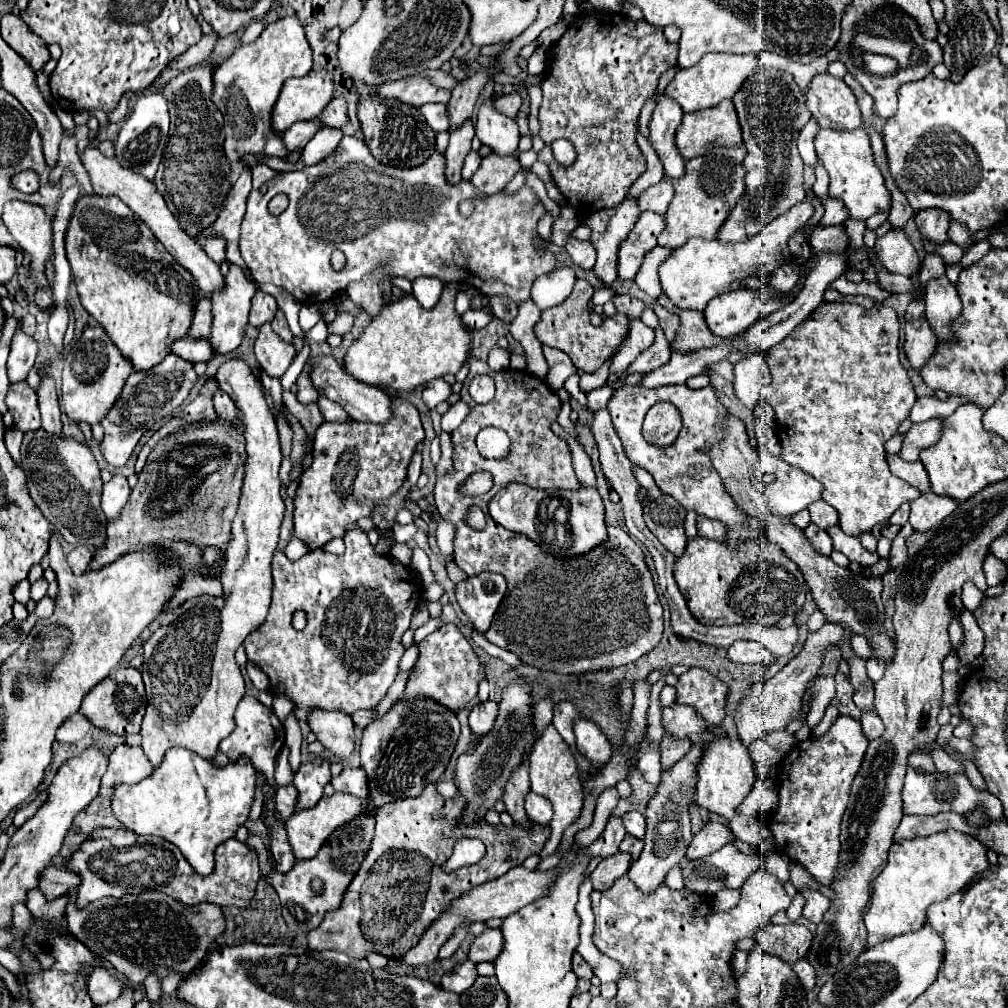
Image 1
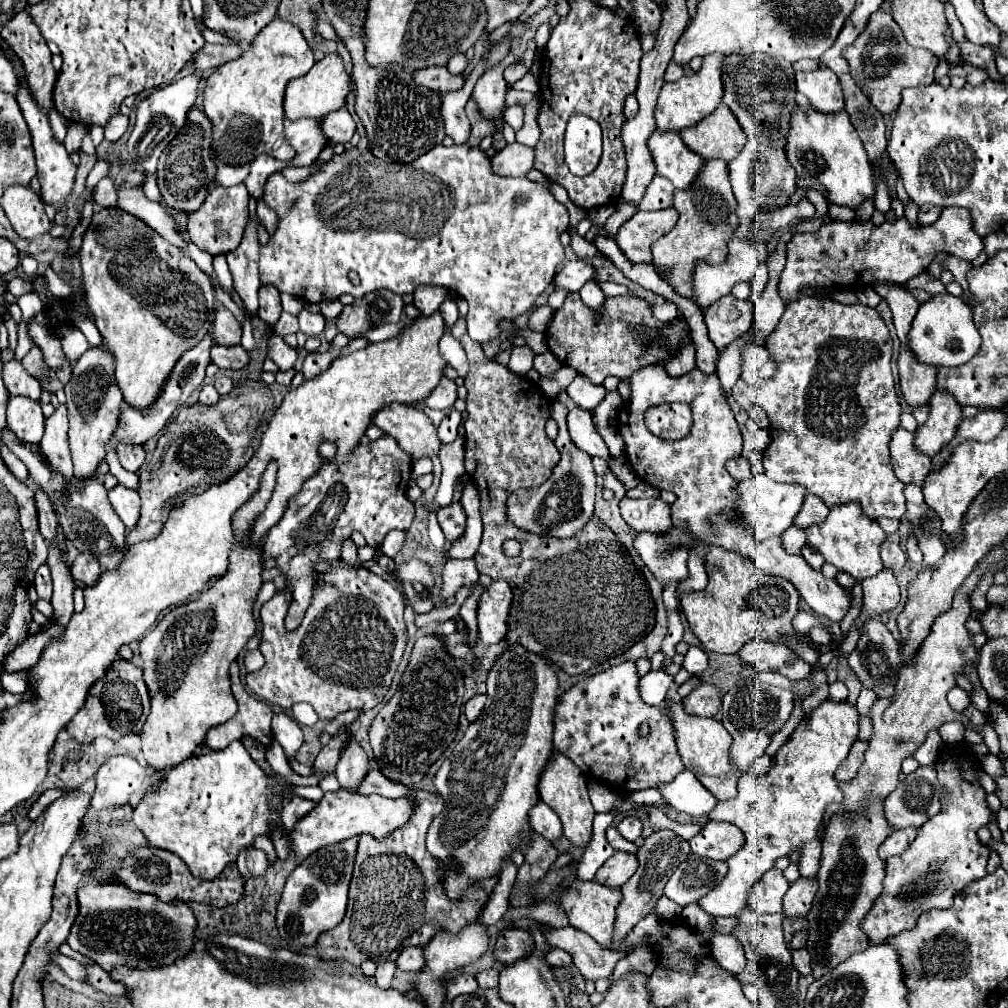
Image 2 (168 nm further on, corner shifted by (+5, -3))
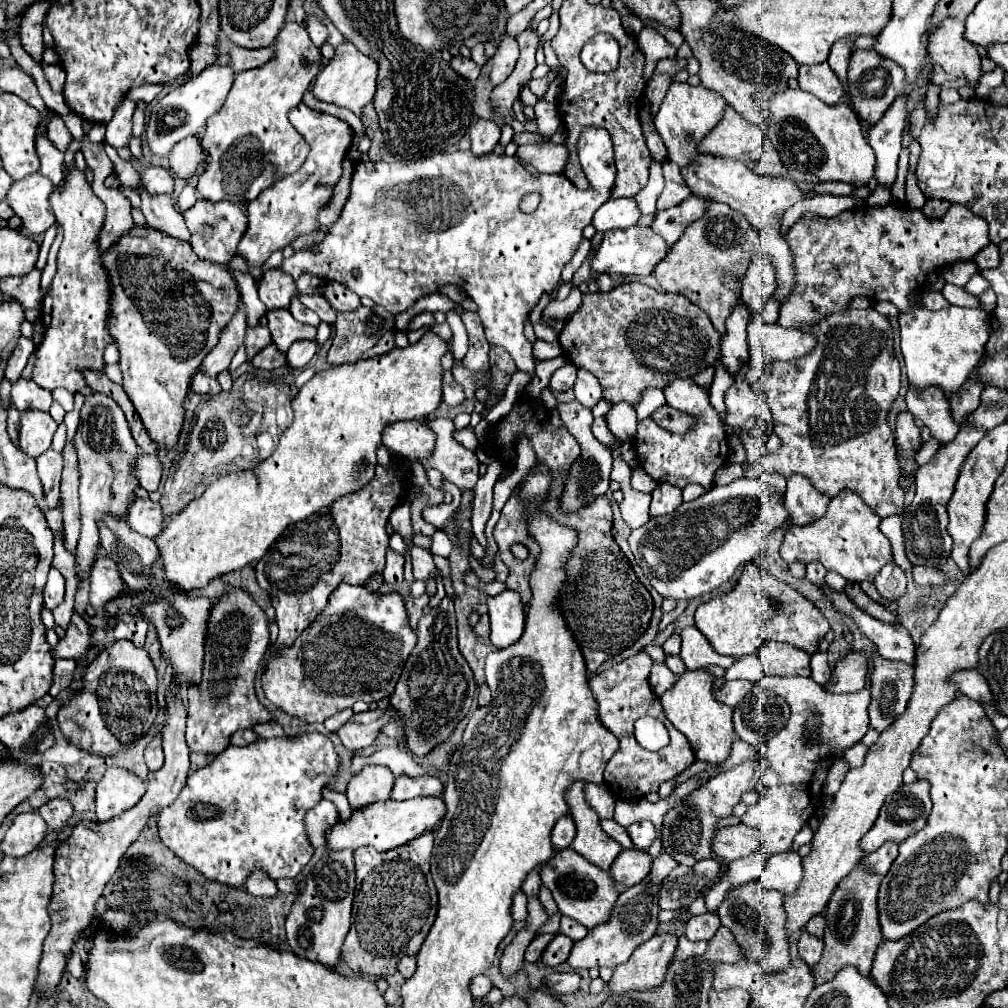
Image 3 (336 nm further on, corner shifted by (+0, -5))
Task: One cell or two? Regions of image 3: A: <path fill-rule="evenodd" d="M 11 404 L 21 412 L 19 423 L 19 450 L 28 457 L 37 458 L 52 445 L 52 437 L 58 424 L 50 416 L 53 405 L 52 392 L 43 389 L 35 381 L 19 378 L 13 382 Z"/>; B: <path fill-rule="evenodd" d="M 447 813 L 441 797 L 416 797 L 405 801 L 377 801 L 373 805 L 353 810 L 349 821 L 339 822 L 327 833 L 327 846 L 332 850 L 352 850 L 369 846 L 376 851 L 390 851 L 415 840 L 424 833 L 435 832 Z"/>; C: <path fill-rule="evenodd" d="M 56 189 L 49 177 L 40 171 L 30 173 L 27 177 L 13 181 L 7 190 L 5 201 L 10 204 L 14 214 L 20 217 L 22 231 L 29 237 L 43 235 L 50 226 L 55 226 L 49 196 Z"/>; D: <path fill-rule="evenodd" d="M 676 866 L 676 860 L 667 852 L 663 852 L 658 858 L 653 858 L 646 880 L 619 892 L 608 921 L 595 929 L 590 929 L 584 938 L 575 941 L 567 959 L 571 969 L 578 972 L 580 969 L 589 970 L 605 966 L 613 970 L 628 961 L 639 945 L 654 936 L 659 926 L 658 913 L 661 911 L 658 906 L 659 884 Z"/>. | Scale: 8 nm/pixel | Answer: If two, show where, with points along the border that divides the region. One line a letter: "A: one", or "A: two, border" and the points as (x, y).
A: two, border (21, 412), (28, 409), (48, 412)
B: one
C: one
D: one

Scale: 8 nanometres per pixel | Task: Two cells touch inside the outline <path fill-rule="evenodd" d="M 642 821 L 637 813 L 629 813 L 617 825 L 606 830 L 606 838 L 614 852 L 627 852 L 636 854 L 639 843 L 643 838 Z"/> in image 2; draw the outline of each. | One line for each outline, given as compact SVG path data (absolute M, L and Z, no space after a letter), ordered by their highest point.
M629 813L627 817L621 819L615 826L627 841L632 841L633 843L641 842L644 826L637 813Z
M614 825L608 827L606 830L606 838L614 852L619 851L636 854L638 851L639 843L627 841L625 837L622 837L621 833L619 833L619 830L617 830Z

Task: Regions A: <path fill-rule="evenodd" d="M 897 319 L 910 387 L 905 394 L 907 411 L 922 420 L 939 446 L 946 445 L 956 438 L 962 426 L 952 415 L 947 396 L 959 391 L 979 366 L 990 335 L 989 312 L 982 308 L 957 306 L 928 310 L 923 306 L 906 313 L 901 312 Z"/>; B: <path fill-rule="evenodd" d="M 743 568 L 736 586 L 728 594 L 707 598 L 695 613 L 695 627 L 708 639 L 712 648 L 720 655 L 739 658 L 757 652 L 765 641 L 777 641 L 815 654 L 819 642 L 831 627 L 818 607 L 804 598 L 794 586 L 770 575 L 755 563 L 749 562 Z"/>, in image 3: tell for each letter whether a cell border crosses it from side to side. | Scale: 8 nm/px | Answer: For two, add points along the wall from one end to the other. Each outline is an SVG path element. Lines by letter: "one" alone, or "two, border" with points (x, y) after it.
A: two, border (910, 388), (924, 390), (929, 387), (938, 387), (946, 396)
B: one

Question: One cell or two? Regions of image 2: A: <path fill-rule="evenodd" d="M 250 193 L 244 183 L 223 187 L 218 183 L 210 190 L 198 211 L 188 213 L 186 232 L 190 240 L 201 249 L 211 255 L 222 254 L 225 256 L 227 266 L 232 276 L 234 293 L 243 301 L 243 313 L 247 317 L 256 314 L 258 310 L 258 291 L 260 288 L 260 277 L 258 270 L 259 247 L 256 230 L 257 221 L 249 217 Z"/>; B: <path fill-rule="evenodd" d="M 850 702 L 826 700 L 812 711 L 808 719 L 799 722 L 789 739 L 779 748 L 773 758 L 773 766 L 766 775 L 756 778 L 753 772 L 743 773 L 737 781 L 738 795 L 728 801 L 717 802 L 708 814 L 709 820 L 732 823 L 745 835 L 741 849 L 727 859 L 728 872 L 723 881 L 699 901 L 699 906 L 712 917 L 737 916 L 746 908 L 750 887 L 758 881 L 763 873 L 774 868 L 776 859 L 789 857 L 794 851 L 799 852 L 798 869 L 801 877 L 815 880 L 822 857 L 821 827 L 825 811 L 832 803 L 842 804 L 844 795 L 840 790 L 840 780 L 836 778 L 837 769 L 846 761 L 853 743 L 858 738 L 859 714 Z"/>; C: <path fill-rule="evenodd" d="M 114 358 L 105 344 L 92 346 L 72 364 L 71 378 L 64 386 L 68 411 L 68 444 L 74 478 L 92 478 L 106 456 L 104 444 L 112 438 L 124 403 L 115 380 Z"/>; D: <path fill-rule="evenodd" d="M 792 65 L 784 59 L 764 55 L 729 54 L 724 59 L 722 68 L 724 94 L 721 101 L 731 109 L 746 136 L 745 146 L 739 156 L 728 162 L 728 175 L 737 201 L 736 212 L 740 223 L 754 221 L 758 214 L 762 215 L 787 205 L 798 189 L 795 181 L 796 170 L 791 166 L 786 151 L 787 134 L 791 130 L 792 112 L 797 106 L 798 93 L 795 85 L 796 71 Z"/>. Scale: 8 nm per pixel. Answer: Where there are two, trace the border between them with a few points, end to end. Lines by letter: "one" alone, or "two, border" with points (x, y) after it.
A: two, border (249, 219), (239, 243), (233, 250), (224, 255)
B: one
C: one
D: one

